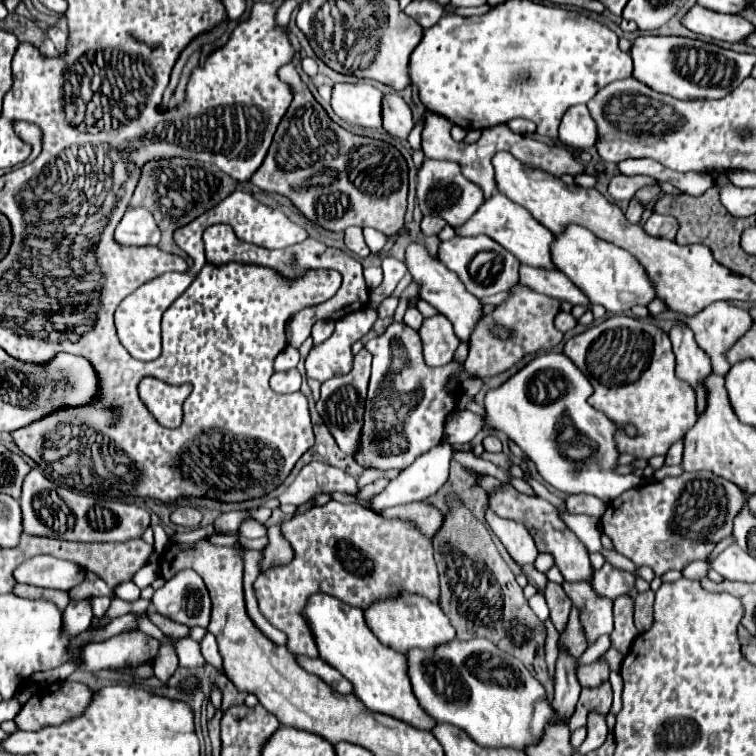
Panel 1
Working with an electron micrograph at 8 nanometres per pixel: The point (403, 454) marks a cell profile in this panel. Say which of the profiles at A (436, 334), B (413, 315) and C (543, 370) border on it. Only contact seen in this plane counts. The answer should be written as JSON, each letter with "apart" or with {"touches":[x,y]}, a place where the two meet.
{"A":{"touches":[423,356]},"B":{"touches":[410,327]},"C":{"touches":[445,423]}}

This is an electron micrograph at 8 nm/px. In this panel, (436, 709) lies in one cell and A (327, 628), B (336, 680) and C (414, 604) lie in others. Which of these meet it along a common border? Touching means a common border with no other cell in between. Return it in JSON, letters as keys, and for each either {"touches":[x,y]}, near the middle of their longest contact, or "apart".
{"A":{"touches":[413,692]},"B":"apart","C":{"touches":[428,647]}}

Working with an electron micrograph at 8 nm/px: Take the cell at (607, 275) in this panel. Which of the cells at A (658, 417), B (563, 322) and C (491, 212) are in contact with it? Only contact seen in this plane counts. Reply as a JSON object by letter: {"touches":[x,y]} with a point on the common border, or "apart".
{"A":{"touches":[618,314]},"B":"apart","C":{"touches":[550,253]}}

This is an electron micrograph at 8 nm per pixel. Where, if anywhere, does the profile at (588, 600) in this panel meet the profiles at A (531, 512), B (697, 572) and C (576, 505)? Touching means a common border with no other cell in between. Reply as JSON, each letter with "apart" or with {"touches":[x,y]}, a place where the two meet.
{"A":{"touches":[576,581]},"B":"apart","C":"apart"}

